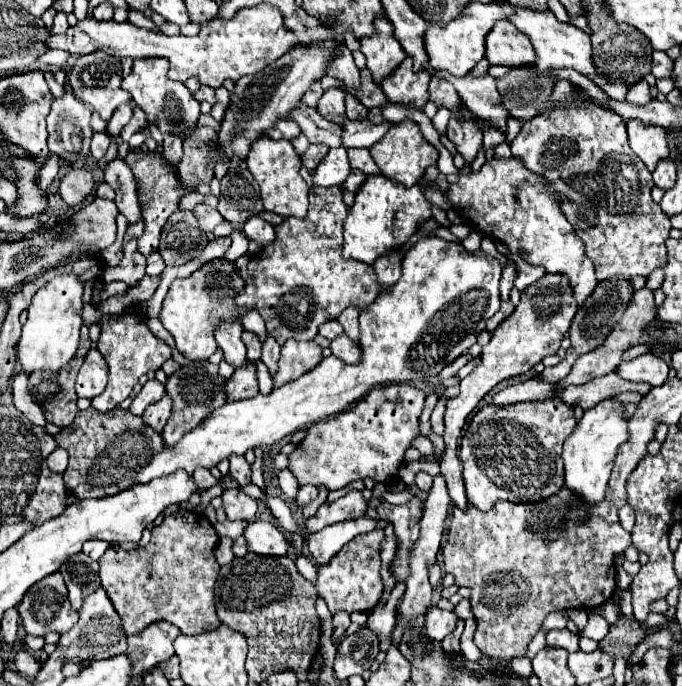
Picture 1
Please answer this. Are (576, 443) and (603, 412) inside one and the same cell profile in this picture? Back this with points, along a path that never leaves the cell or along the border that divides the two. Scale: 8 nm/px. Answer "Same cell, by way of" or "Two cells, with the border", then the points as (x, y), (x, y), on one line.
Same cell, by way of (586, 441)

